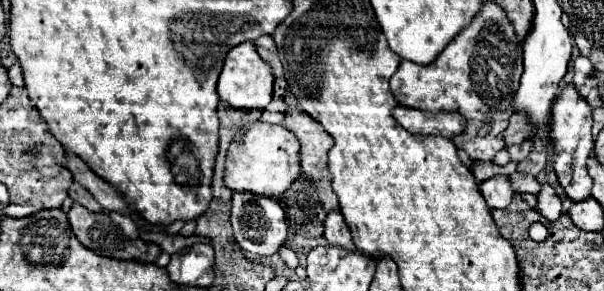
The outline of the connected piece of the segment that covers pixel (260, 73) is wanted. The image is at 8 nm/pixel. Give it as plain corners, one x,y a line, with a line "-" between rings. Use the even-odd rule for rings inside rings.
245,41
245,43
239,43
237,47
233,47
227,53
223,71
221,71
219,81
217,81
217,93
219,93
221,101
229,103
231,107
237,107
237,109
265,109
265,105
273,97
273,87
271,87
273,81
275,81
273,71
269,69
269,65
265,65
265,61
261,61
253,41

